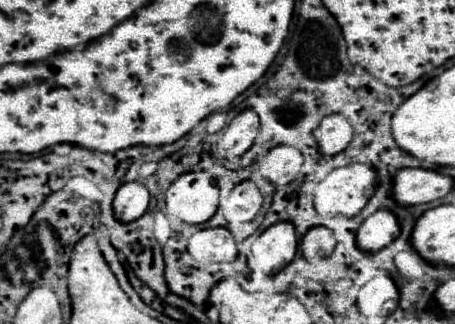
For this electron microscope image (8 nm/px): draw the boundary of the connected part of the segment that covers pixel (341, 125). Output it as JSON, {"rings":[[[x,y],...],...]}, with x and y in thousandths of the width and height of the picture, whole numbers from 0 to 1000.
{"rings":[[[723,352],[701,383],[701,463],[710,475],[741,475],[776,432],[776,389],[749,352]]]}

